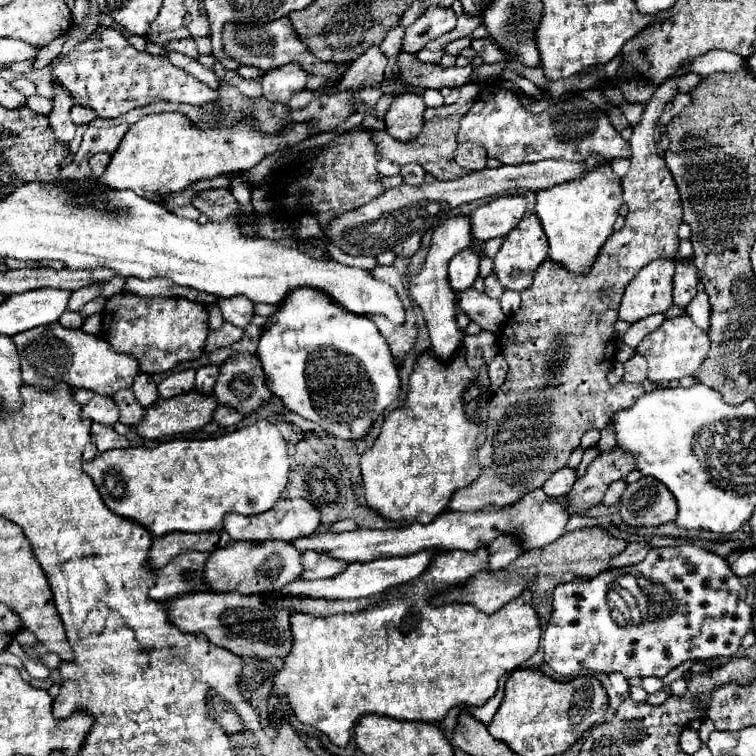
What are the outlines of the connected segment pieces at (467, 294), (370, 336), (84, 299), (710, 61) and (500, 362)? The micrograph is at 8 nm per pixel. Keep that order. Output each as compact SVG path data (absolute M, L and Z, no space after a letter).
M475 288L463 290L457 294L457 306L483 330L499 334L501 324L505 322L505 314L501 310L499 300L489 298L485 292L477 292Z
M297 288L287 296L285 304L281 304L263 328L257 356L263 364L269 390L281 398L285 408L317 422L327 434L343 440L363 440L373 422L401 392L397 360L379 328L369 318L353 316L341 306L335 306L321 290Z
M89 284L89 286L85 286L85 288L75 290L73 296L69 298L67 310L71 310L71 312L79 312L89 300L93 300L93 298L97 298L97 296L101 294L101 286L103 286L103 284Z
M713 50L707 52L703 58L699 56L699 60L693 60L693 64L681 68L681 74L693 72L699 76L707 76L713 72L737 72L743 64L745 64L743 58L737 54L731 54L727 50Z
M499 354L491 360L491 364L487 366L487 372L489 372L489 392L497 392L497 388L505 382L505 376L507 376L507 364L505 364L505 358Z

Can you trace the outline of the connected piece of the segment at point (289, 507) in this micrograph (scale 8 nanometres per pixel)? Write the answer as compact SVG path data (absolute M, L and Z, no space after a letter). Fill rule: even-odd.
M305 498L295 500L277 500L277 504L263 514L257 516L241 516L241 514L229 514L225 516L225 532L231 536L231 540L295 540L301 536L313 534L321 524L319 510Z

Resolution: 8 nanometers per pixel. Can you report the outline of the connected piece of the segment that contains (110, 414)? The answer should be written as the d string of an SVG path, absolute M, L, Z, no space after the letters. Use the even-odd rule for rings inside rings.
M93 396L81 410L81 418L85 420L91 420L91 422L99 422L99 424L105 424L105 426L113 426L119 418L119 412L117 412L117 404L113 398L107 398L107 396Z

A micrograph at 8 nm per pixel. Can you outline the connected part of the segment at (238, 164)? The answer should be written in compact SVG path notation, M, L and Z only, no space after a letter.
M151 114L129 128L101 180L111 190L133 190L151 202L159 202L169 194L187 190L197 180L249 170L267 154L297 144L307 136L301 132L277 132L269 136L247 120L205 132L189 124L181 114Z

